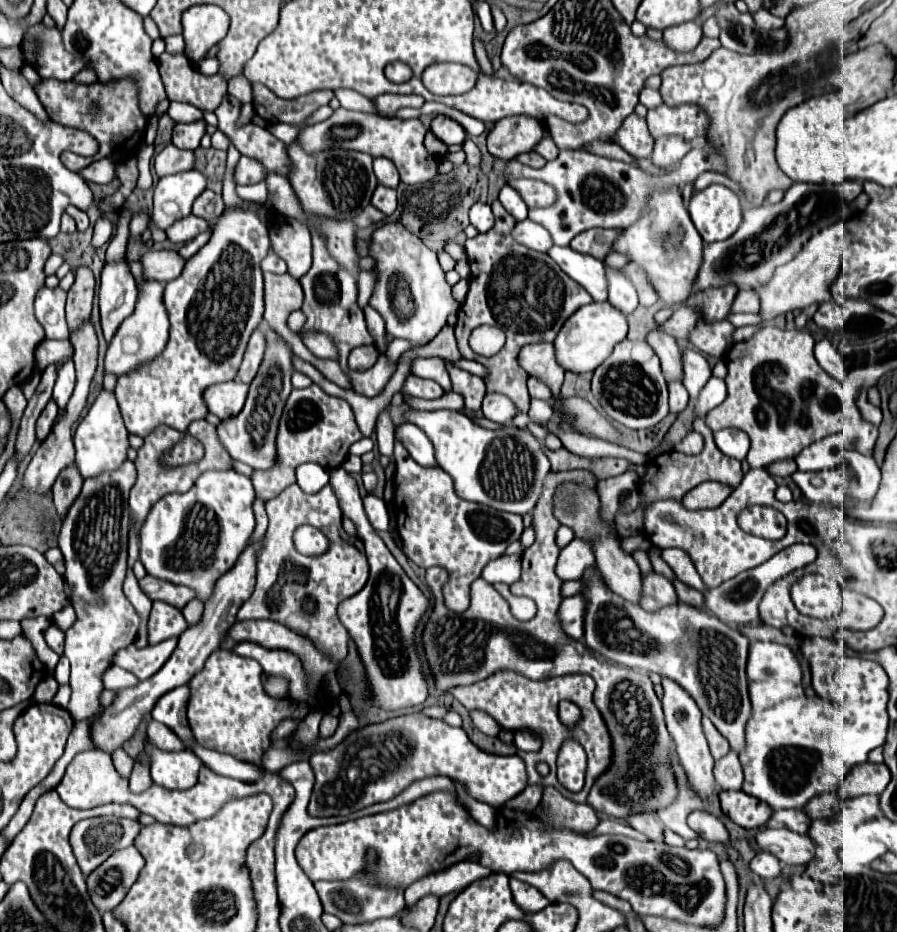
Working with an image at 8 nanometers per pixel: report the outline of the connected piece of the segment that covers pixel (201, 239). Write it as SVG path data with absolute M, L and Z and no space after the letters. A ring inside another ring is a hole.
M210 230L208 232L202 232L200 236L196 236L194 240L190 240L190 242L186 242L180 250L178 250L178 254L184 258L184 260L188 260L188 258L192 258L206 242L208 242L208 238L210 238Z

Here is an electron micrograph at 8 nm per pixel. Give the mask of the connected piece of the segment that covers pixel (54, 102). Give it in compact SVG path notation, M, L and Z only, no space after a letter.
M42 78L34 86L34 90L38 92L38 100L42 102L42 106L46 106L46 114L50 120L54 120L62 126L84 130L84 132L92 134L100 144L98 154L90 156L90 158L76 156L72 152L62 152L60 160L68 170L78 172L78 170L86 168L88 164L92 164L92 160L100 160L100 158L112 158L116 164L122 164L138 154L148 118L138 110L136 86L132 82L128 82L128 80L108 82L108 84L94 82L90 86L82 86L72 80L60 82L54 78Z

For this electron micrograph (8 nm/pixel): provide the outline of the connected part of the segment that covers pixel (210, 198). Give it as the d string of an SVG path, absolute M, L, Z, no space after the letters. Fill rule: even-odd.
M204 190L192 204L192 214L196 214L198 218L204 218L208 222L218 218L222 212L224 212L222 196L212 190Z

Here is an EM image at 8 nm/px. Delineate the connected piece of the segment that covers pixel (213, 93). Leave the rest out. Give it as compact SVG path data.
M162 54L158 56L158 70L160 78L166 88L168 100L176 102L188 102L200 110L216 110L226 96L226 86L228 82L214 74L214 76L204 76L196 72L188 58L182 54Z

